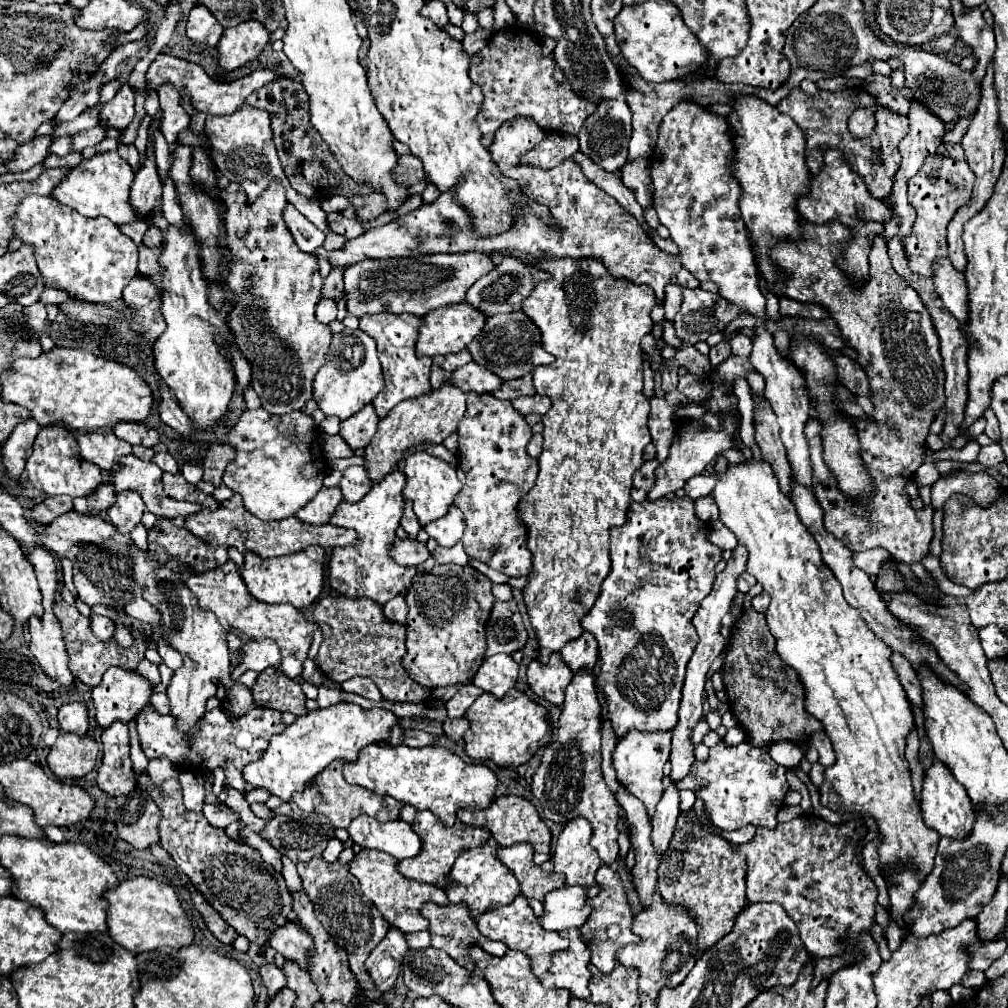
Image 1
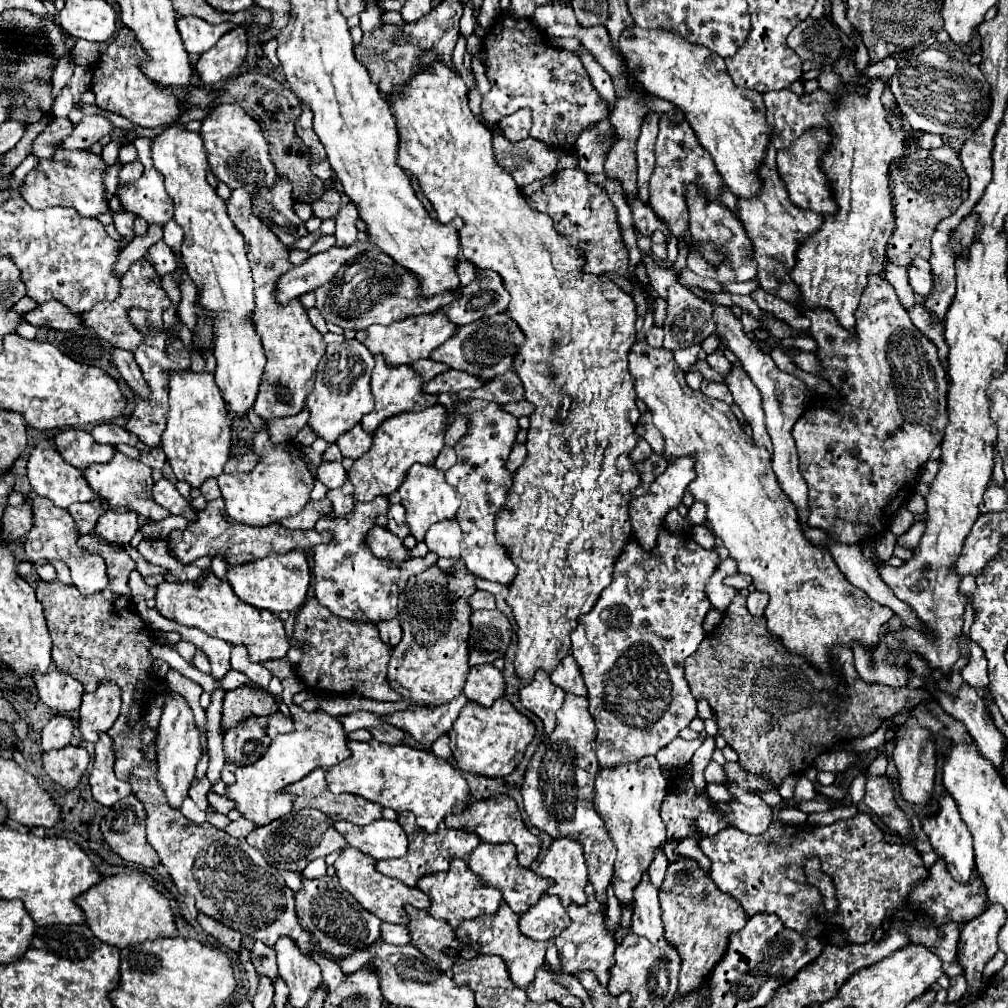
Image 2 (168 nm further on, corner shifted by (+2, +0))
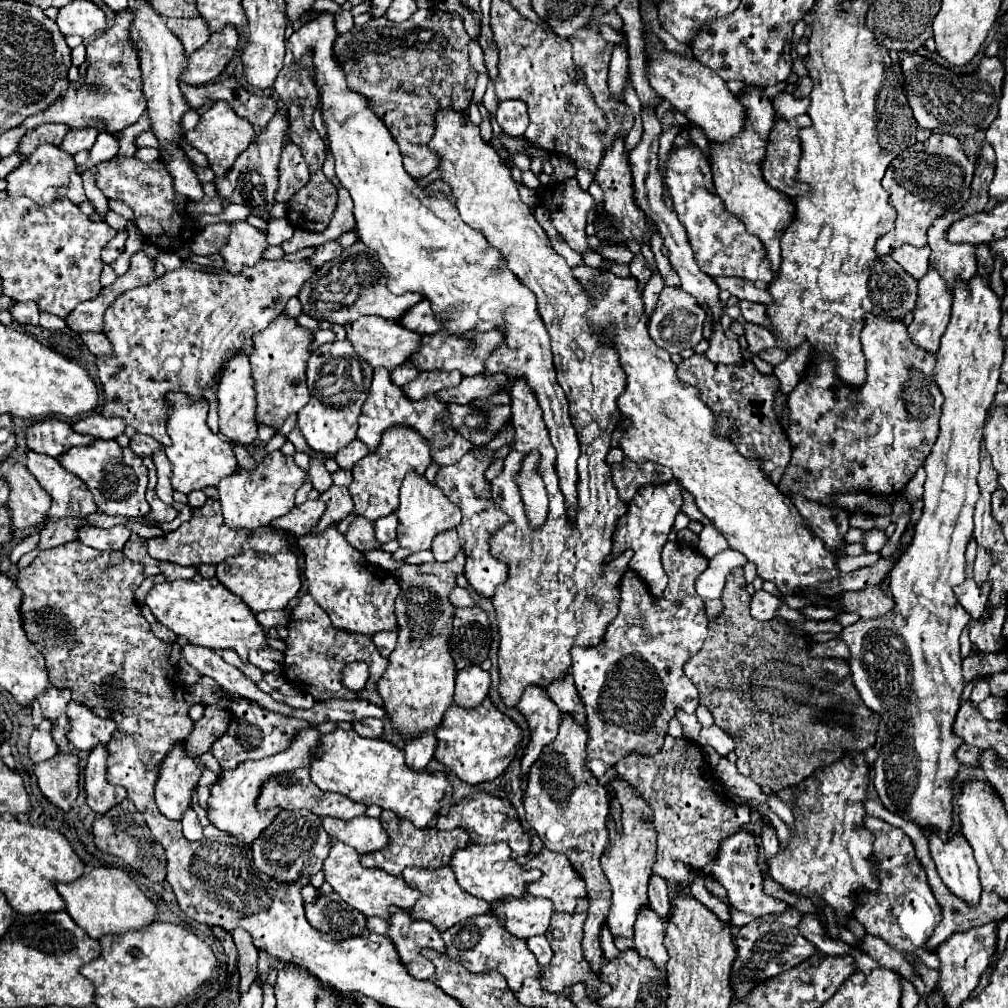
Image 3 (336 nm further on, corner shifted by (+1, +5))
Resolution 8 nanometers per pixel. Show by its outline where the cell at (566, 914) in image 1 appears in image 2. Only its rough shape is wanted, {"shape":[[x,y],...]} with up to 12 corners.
{"shape":[[544,894],[520,914],[520,932],[552,940],[570,924],[560,898]]}

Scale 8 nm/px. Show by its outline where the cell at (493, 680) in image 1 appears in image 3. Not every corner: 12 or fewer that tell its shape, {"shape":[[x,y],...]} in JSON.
{"shape":[[479,665],[457,671],[455,703],[477,707],[491,687]]}

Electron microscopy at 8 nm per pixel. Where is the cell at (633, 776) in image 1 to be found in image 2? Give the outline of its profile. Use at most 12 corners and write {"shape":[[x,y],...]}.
{"shape":[[654,756],[600,770],[596,810],[618,850],[620,906],[666,842]]}

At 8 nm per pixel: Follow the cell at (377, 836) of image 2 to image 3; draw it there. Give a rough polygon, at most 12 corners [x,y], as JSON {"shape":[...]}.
{"shape":[[325,817],[323,829],[359,853],[389,845],[389,833],[375,817],[351,821]]}

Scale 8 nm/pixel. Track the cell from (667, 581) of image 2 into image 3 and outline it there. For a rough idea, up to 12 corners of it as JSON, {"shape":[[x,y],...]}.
{"shape":[[667,541],[659,599],[633,569],[603,641],[571,649],[601,783],[693,715],[683,665],[709,559]]}

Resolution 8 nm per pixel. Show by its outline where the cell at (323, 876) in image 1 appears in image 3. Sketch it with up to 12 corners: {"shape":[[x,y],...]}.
{"shape":[[337,897],[305,905],[317,931],[339,941],[363,935],[367,917]]}

